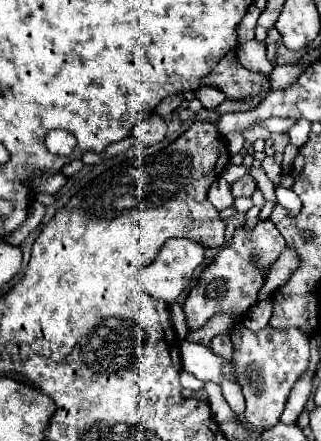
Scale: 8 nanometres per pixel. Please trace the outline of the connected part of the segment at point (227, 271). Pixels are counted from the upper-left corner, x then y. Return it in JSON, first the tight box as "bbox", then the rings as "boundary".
{"bbox":[183,219,285,331],"boundary":[[[269,219],[259,221],[253,231],[237,229],[233,241],[215,255],[215,259],[201,273],[197,285],[189,291],[187,301],[183,305],[187,327],[193,331],[203,327],[215,313],[243,317],[257,303],[257,295],[265,283],[267,269],[277,261],[283,249],[285,239]]]}

